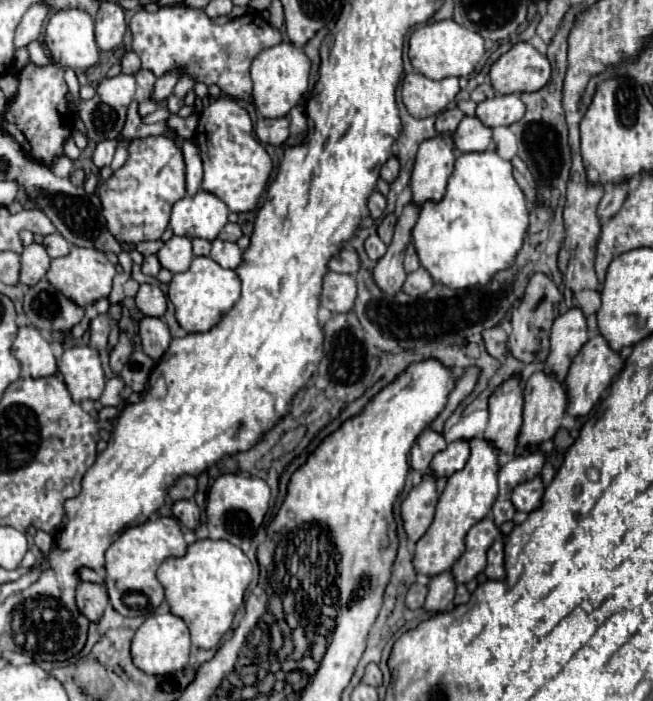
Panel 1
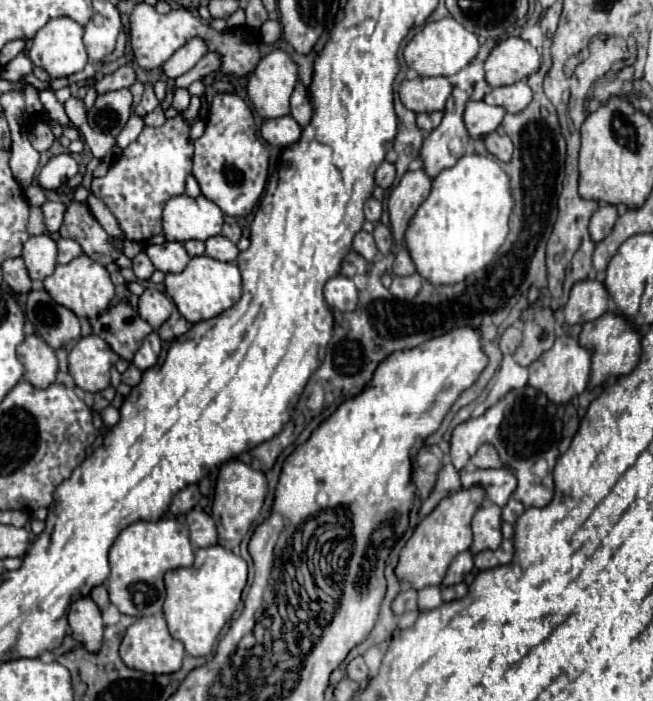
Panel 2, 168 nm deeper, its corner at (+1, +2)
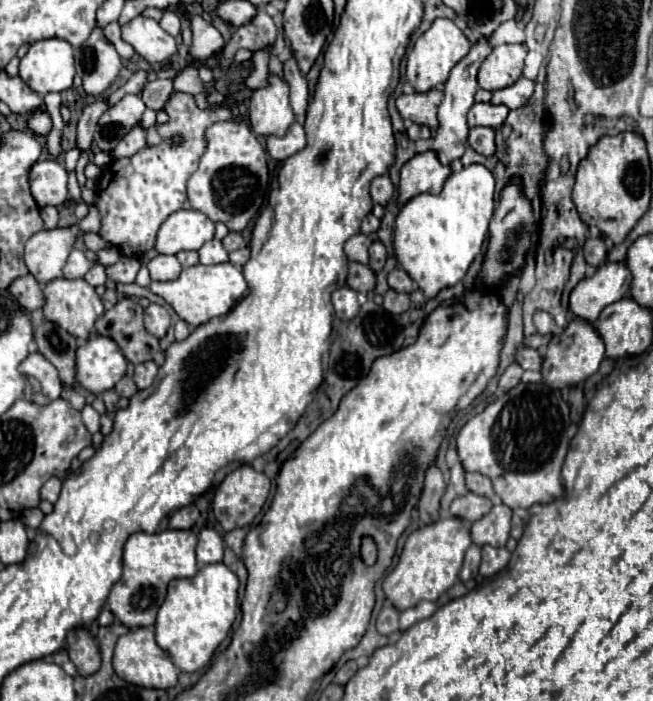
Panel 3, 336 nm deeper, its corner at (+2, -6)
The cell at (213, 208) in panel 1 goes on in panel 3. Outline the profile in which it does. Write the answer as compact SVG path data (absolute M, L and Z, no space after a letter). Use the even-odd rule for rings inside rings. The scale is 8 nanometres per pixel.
M176 211L160 227L156 237L156 251L176 255L180 251L198 251L206 241L214 239L214 221L202 211Z

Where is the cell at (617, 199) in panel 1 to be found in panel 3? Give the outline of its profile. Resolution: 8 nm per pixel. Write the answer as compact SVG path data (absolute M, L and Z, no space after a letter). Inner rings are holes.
M588 237L584 243L584 257L590 265L600 265L606 261L606 241L604 237Z

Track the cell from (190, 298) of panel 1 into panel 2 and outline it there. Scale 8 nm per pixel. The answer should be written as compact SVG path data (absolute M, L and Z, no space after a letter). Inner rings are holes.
M201 255L193 257L189 265L181 273L169 273L165 275L165 289L167 295L175 301L179 313L189 323L199 323L211 317L217 317L225 309L229 309L233 303L241 297L241 273L237 263L223 263L213 257Z

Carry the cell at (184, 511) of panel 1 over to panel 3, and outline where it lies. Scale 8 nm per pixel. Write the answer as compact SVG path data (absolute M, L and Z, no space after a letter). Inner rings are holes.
M204 527L198 533L198 545L196 545L196 557L198 565L208 565L208 563L218 563L222 561L224 553L224 539L218 531Z

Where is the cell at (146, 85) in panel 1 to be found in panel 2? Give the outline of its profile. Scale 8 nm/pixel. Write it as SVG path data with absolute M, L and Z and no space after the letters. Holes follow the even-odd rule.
M145 85L145 93L143 93L141 103L135 107L135 115L139 115L139 117L143 119L143 117L145 117L147 113L151 113L157 105L159 105L159 99L157 99L155 93L153 93L153 85Z

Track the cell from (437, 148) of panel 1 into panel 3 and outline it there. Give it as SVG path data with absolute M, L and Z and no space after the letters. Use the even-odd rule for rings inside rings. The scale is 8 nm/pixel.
M478 41L476 45L472 45L470 53L452 69L446 85L444 85L444 99L438 107L438 129L436 129L436 135L434 135L434 141L432 141L432 151L436 151L438 155L438 161L442 165L450 165L454 163L456 159L460 159L466 151L466 145L468 145L468 125L466 125L466 113L468 109L474 105L474 95L478 91L478 81L476 81L476 75L478 75L478 69L482 65L482 61L486 59L486 55L492 51L492 45L488 41Z

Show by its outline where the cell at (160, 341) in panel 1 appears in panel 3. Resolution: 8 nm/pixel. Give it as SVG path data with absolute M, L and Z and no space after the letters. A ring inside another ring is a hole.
M154 361L138 363L136 371L134 371L134 381L136 381L138 389L148 389L154 383L156 373L158 373L158 365Z

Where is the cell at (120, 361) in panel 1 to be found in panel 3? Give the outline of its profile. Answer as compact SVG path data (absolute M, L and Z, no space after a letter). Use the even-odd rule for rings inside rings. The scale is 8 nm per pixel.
M134 299L118 301L96 321L98 335L110 337L130 363L144 363L158 353L158 339L144 329L142 307Z

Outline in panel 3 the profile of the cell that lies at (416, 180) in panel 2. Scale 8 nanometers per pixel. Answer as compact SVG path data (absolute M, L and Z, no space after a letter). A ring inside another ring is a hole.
M434 151L414 155L400 173L398 185L398 205L406 205L420 193L438 193L444 185L444 179L452 173L450 167L440 165Z

